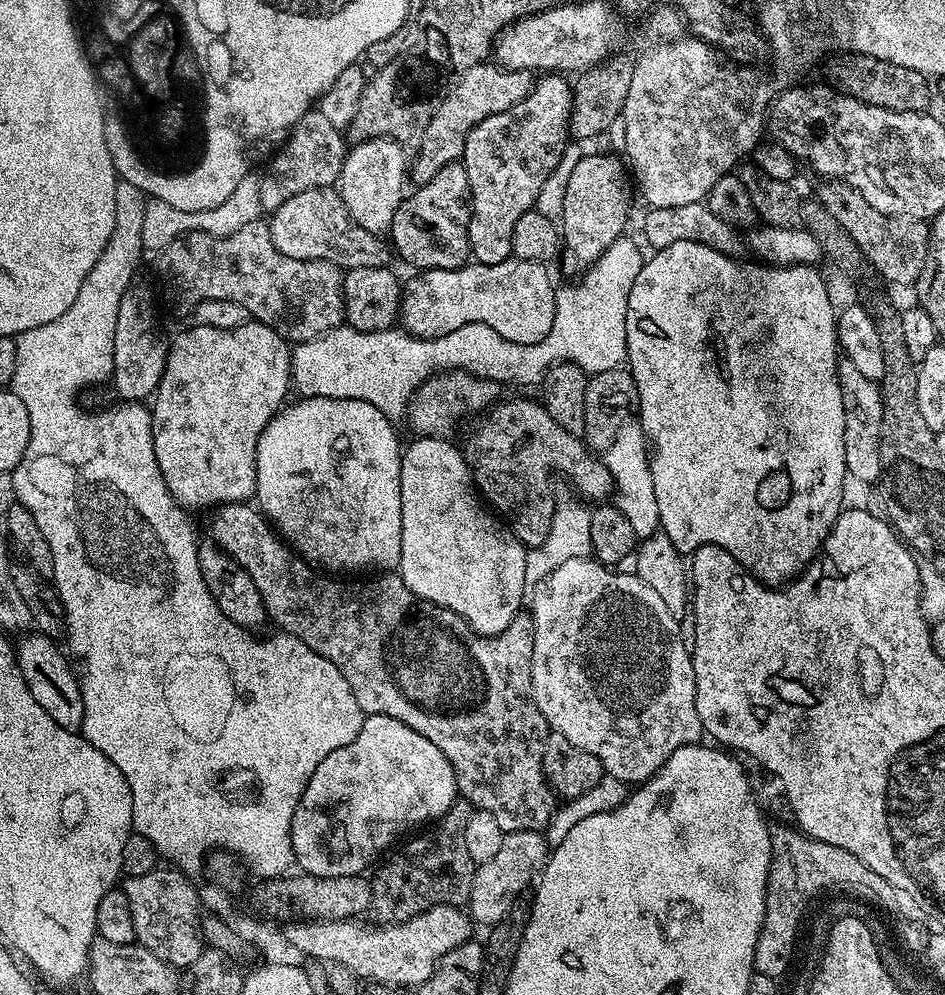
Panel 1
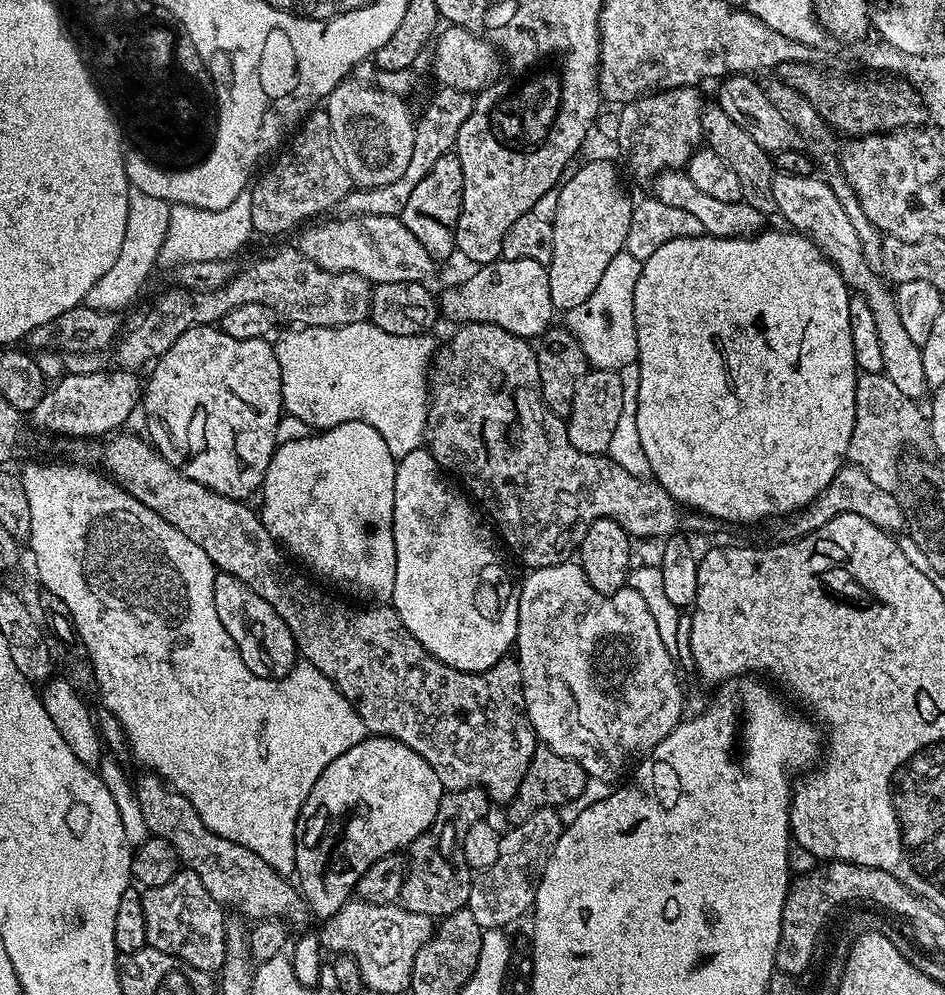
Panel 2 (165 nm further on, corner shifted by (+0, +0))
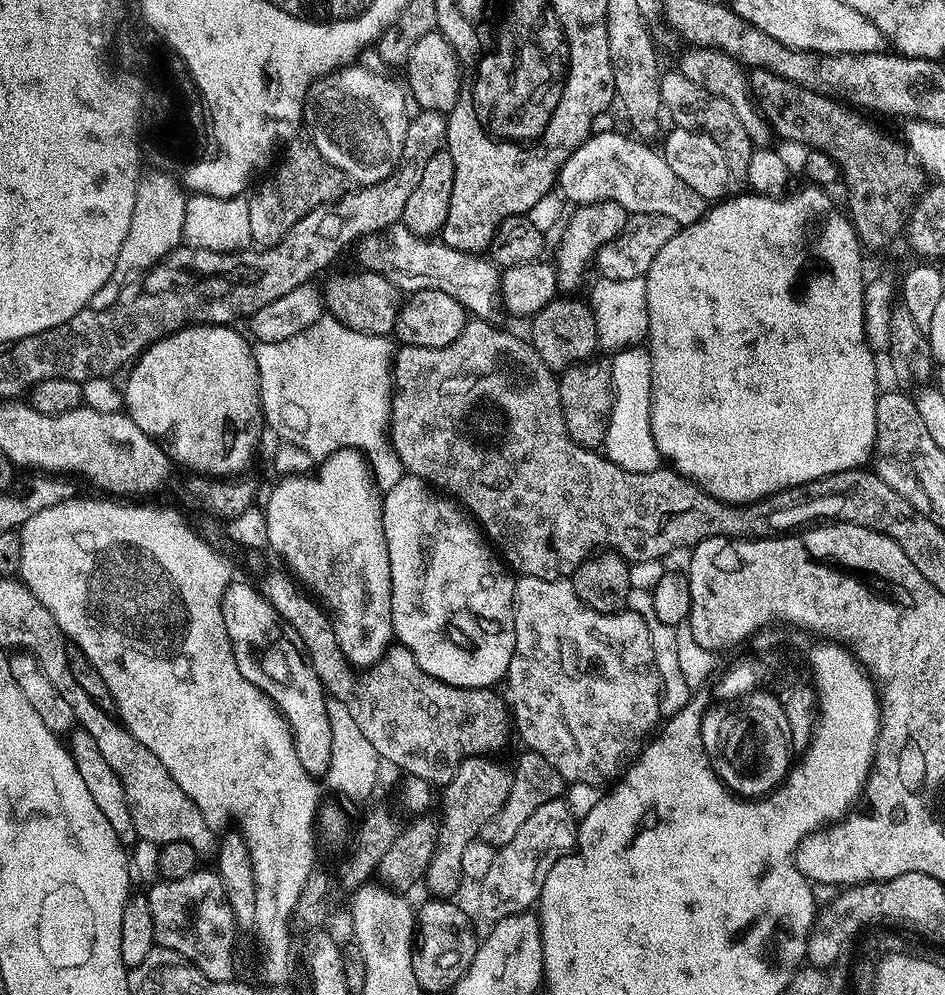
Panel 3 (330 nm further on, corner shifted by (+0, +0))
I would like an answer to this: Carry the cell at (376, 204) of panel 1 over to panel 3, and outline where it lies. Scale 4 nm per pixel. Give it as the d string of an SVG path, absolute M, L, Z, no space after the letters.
M353 62L321 76L304 96L302 120L306 132L308 128L312 135L311 144L326 162L338 166L349 181L360 186L384 180L400 163L410 119L409 101L405 89L400 89L392 79L391 75L374 74Z

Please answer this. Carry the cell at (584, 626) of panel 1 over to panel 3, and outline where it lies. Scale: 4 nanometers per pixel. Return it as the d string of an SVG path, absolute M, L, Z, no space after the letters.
M520 576L516 580L512 613L514 614L516 641L514 642L514 654L510 658L506 677L506 685L508 684L506 700L510 705L511 719L516 719L516 728L520 731L521 738L528 743L525 745L531 751L542 754L542 758L546 758L546 762L550 762L550 766L554 766L554 770L558 770L558 774L568 784L590 782L604 786L615 781L627 769L628 765L640 755L646 741L653 735L654 729L657 727L656 720L661 719L660 675L654 662L654 646L650 642L650 630L646 630L646 622L642 622L638 613L627 610L622 612L596 612L580 601L571 579L568 578L547 580L533 576Z

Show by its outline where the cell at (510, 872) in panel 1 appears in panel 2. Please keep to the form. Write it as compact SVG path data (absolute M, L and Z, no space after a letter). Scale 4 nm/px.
M548 807L530 814L526 822L513 824L501 835L500 845L498 846L498 859L494 861L494 866L477 871L472 878L470 886L470 898L467 908L470 914L474 914L474 922L482 930L489 928L507 929L507 924L512 924L520 915L527 913L536 903L536 891L538 882L546 870L546 862L558 842L558 838L564 833L566 825L560 821L560 813L555 807Z

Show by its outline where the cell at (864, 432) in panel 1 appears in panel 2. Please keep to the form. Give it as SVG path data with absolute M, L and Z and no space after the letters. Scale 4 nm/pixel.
M860 372L856 378L854 434L850 434L847 459L866 470L882 490L896 492L904 448L928 448L928 418L917 401L906 398L883 372Z

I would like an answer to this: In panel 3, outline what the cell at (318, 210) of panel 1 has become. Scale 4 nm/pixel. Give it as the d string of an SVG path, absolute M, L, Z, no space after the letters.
M402 222L392 224L384 232L372 232L359 241L360 260L365 269L378 272L399 286L401 293L442 290L450 298L458 298L462 306L477 320L495 321L502 312L500 293L502 272L491 259L475 252L463 252L446 246L439 239L416 236Z

